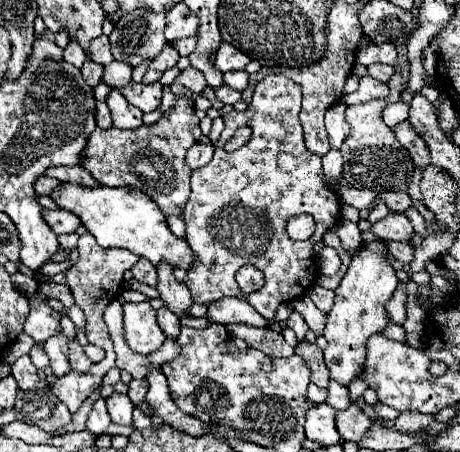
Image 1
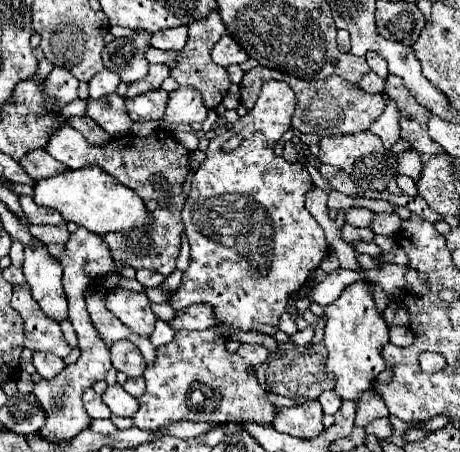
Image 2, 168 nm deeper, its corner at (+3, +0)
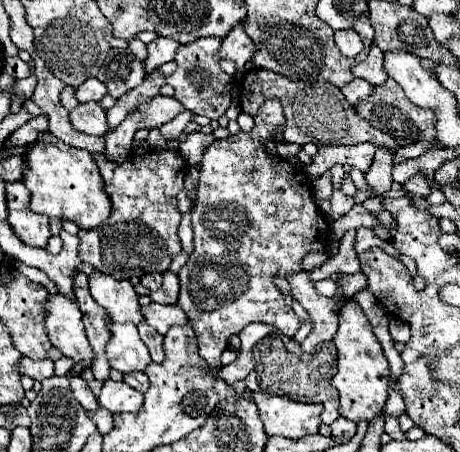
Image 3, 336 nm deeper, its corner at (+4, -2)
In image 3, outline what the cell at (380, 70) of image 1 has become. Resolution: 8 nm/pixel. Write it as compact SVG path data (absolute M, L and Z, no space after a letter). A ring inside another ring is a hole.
M353 78L347 86L343 86L341 88L341 92L343 92L343 96L347 98L347 102L349 104L357 104L359 100L363 100L363 98L367 98L369 94L371 94L371 90L373 90L373 86L369 84L369 82L363 82L361 78Z

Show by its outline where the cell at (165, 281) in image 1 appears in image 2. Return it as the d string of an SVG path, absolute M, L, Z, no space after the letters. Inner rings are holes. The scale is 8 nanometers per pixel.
M66 126L58 134L52 136L50 144L46 146L48 154L66 164L68 168L86 168L86 166L100 166L104 172L114 176L120 184L132 188L146 204L148 212L154 216L154 226L144 232L142 236L136 232L118 232L118 234L108 234L102 236L108 246L112 248L112 254L116 262L122 258L122 266L132 266L132 268L148 268L154 272L160 272L162 276L170 276L176 266L174 260L180 252L180 238L182 238L182 202L186 194L182 192L182 184L186 182L186 176L190 172L190 152L170 134L164 130L154 132L152 136L138 138L134 134L122 136L122 138L112 138L104 146L92 146L76 132L74 128Z

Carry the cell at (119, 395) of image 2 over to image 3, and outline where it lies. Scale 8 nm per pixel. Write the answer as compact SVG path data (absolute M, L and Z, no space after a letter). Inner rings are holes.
M107 380L103 384L99 404L107 408L111 414L117 412L137 412L143 406L143 394L127 386L125 382Z

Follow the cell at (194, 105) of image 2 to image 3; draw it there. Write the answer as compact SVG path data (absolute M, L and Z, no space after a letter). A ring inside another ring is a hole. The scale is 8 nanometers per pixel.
M185 110L185 112L181 112L175 120L171 120L171 122L167 122L167 124L163 124L159 130L161 130L161 134L163 134L163 138L165 140L179 140L179 136L181 136L181 132L185 130L185 126L191 122L191 118L193 118L193 112L189 112L189 110Z

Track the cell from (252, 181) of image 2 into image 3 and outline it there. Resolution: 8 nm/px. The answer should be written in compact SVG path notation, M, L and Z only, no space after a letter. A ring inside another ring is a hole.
M269 100L255 116L253 132L239 132L225 140L215 140L201 162L197 204L221 212L193 212L195 248L179 272L181 292L177 306L187 314L197 338L199 354L211 368L221 366L221 354L227 348L229 338L239 334L251 322L271 324L285 336L293 338L301 322L297 314L287 308L279 288L273 284L273 276L287 278L299 272L301 260L307 252L325 252L331 242L327 218L321 218L321 212L311 200L311 184L307 176L295 178L295 166L265 152L265 142L275 138L275 130L283 122L283 106L279 100Z

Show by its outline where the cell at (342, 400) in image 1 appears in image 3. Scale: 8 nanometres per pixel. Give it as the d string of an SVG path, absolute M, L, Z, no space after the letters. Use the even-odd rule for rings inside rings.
M329 400L329 402L323 404L323 412L321 412L321 420L323 420L323 424L331 424L331 422L335 422L335 420L339 418L337 406L339 406L337 400Z

